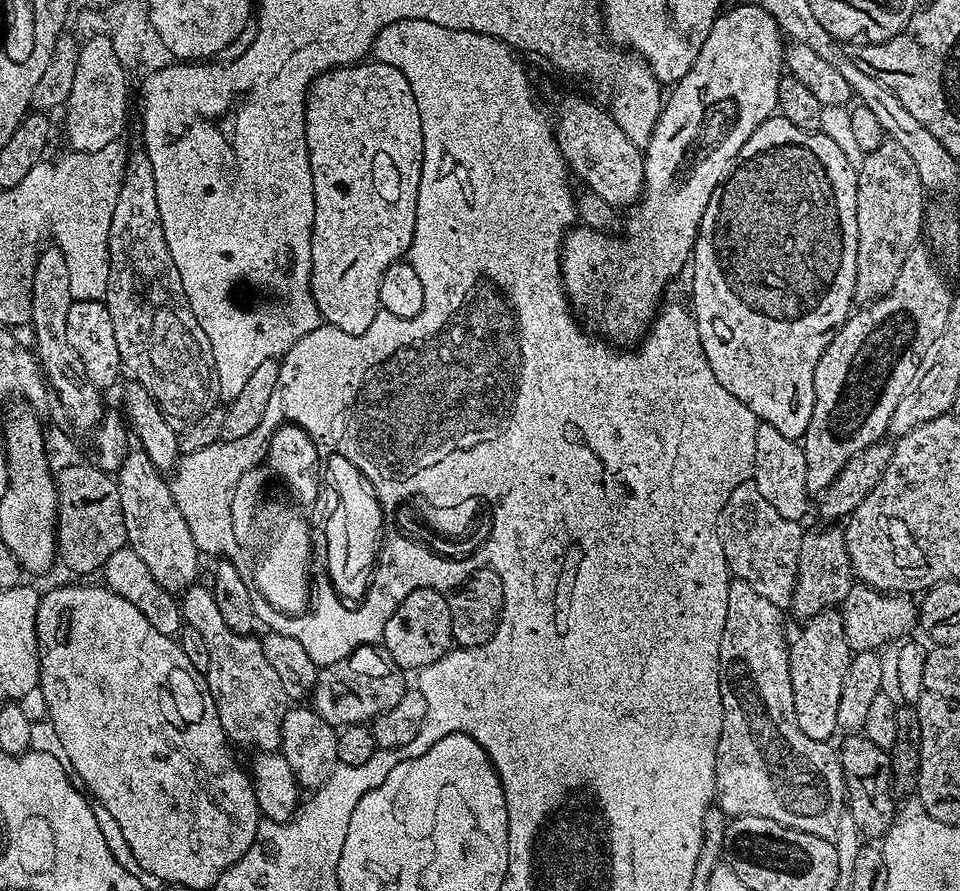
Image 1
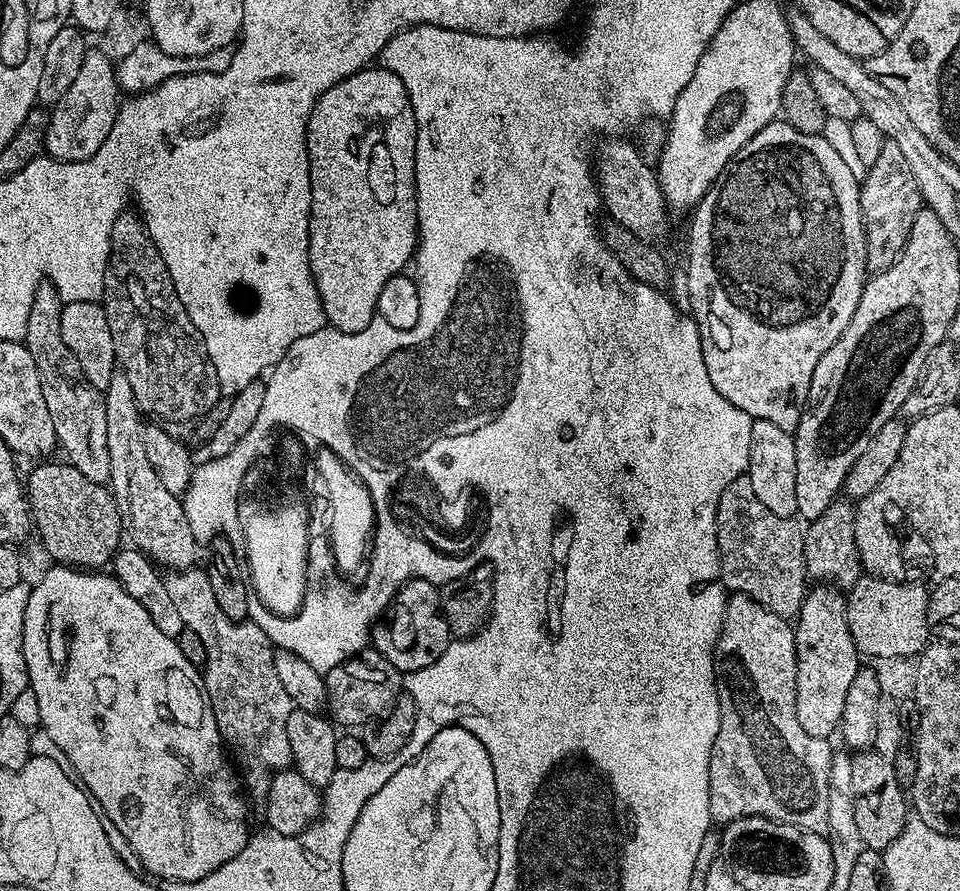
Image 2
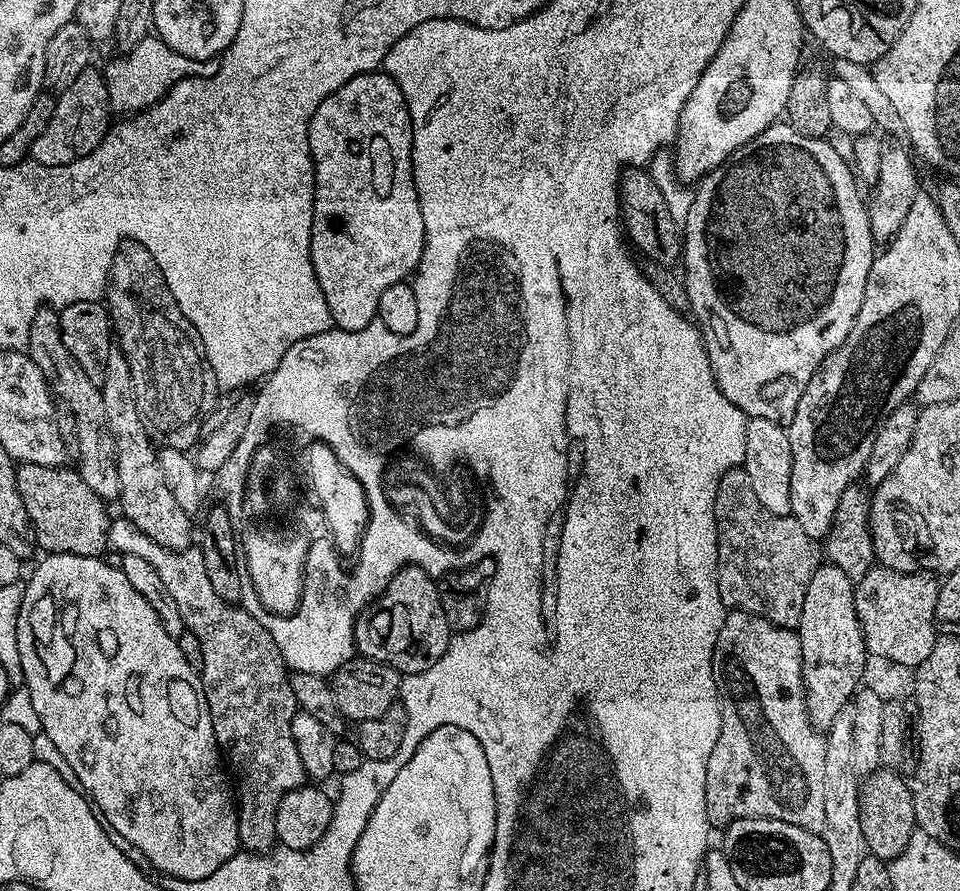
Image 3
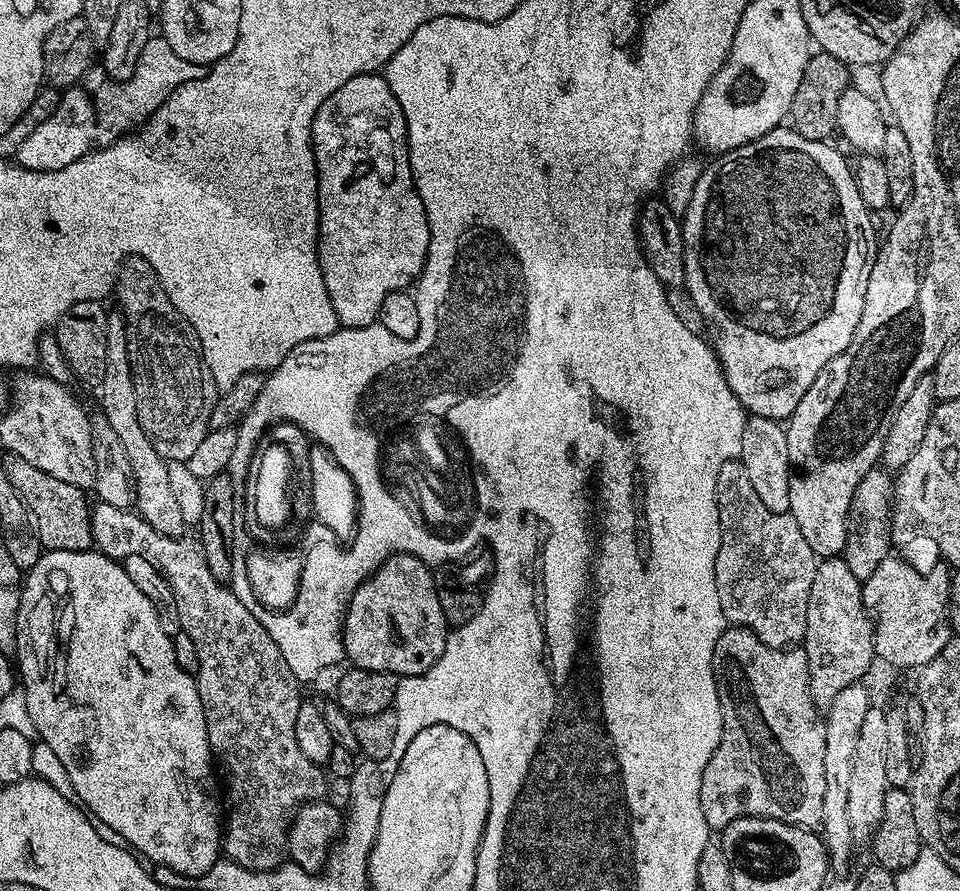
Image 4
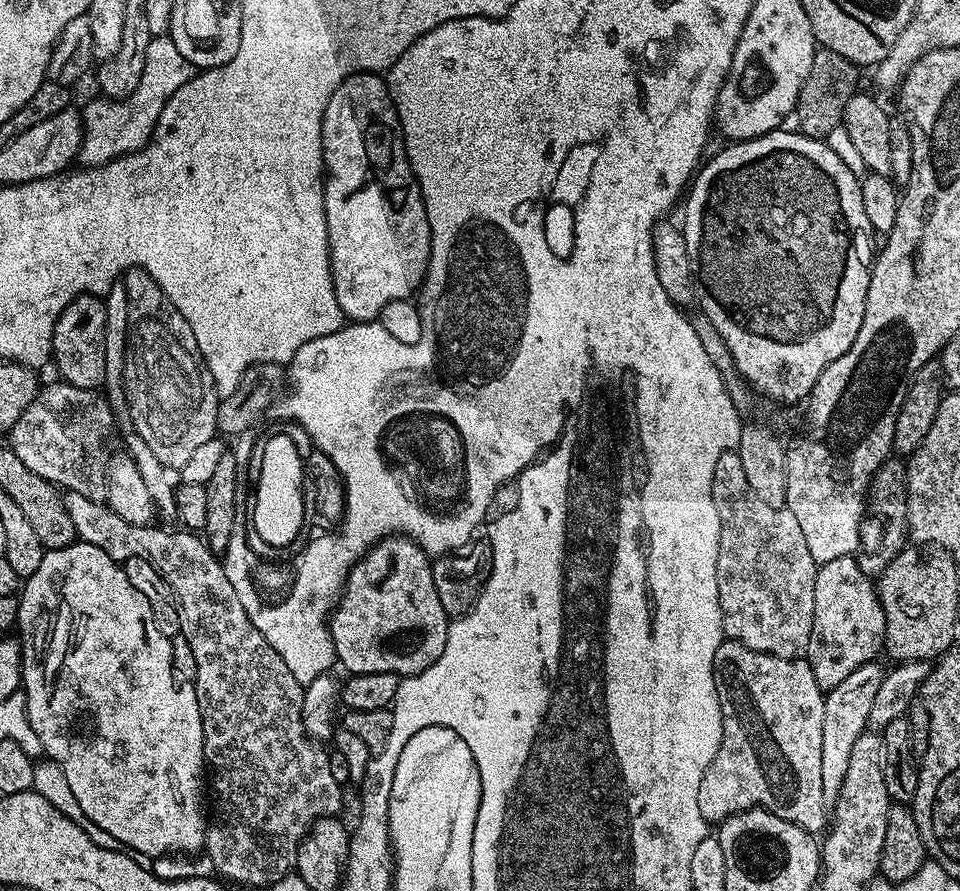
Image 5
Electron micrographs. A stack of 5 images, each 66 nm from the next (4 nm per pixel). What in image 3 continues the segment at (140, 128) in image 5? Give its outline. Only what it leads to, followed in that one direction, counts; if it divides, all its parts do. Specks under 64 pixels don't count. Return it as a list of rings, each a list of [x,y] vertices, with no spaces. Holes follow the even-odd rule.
[[[150,34],[137,46],[122,55],[114,57],[107,67],[103,69],[104,78],[107,82],[107,94],[109,107],[116,113],[135,114],[145,110],[152,104],[164,97],[178,81],[188,77],[210,78],[218,74],[221,69],[221,59],[212,57],[210,59],[188,58],[184,54],[178,54],[176,50],[162,42],[159,36]]]

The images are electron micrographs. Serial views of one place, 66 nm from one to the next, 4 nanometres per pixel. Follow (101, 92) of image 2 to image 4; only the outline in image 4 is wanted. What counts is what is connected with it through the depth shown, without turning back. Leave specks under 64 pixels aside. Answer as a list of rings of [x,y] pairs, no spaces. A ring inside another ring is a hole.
[[[73,86],[60,92],[58,110],[54,110],[54,114],[46,118],[46,122],[38,124],[30,134],[30,138],[26,138],[22,146],[18,146],[14,160],[26,170],[38,170],[39,172],[62,170],[70,166],[70,162],[78,162],[78,158],[93,151],[97,140],[98,127],[93,97],[89,89],[84,89],[84,86]]]

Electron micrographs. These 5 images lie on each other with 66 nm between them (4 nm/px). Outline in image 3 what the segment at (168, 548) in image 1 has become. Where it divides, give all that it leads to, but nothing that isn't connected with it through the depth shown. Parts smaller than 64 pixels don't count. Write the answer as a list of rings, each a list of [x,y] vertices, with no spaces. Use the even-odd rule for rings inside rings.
[[[119,346],[112,347],[110,354],[106,354],[106,370],[100,383],[100,393],[106,409],[106,423],[110,425],[110,434],[114,438],[116,447],[118,482],[120,483],[118,507],[124,511],[121,512],[123,519],[132,522],[139,532],[146,534],[146,538],[152,538],[154,542],[158,542],[158,546],[175,552],[189,547],[194,540],[194,532],[192,536],[193,517],[186,510],[182,510],[182,506],[178,506],[178,502],[174,502],[174,497],[170,495],[166,482],[162,482],[162,470],[158,470],[158,458],[156,457],[158,448],[157,445],[152,445],[152,440],[148,437],[147,432],[149,429],[146,427],[145,420],[140,417],[138,402],[134,398],[134,378],[130,378],[130,362],[126,362],[126,354]]]

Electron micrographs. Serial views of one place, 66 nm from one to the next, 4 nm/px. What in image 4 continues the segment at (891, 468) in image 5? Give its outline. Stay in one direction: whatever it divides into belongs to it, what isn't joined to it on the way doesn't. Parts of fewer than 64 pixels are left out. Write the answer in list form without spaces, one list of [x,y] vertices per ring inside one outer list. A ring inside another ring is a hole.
[[[883,466],[874,467],[866,474],[866,478],[862,478],[862,482],[858,482],[850,502],[848,526],[851,531],[844,543],[842,558],[846,562],[846,566],[850,566],[850,570],[854,570],[854,578],[858,578],[861,582],[870,578],[870,574],[874,574],[878,562],[882,562],[882,558],[886,558],[893,547],[890,519],[893,483],[893,473]]]

